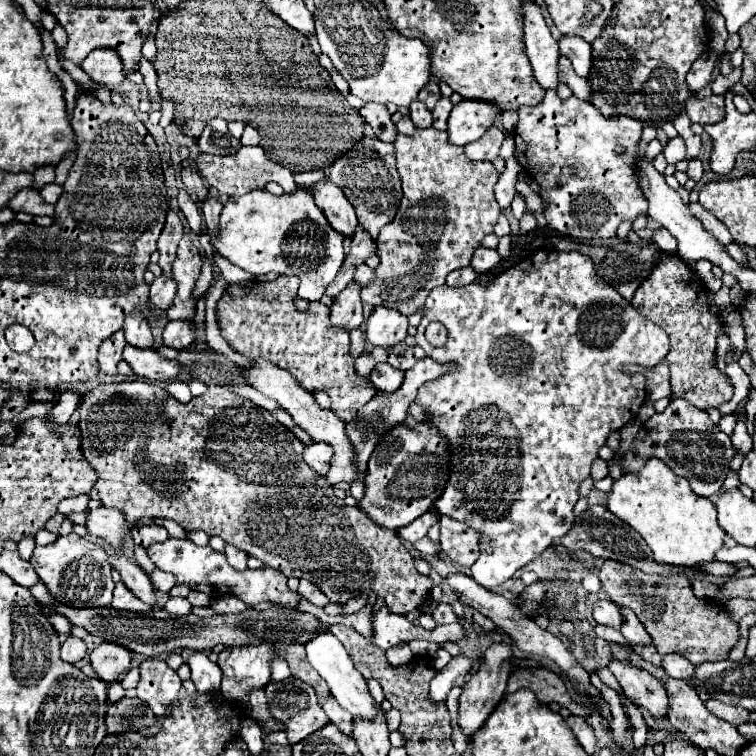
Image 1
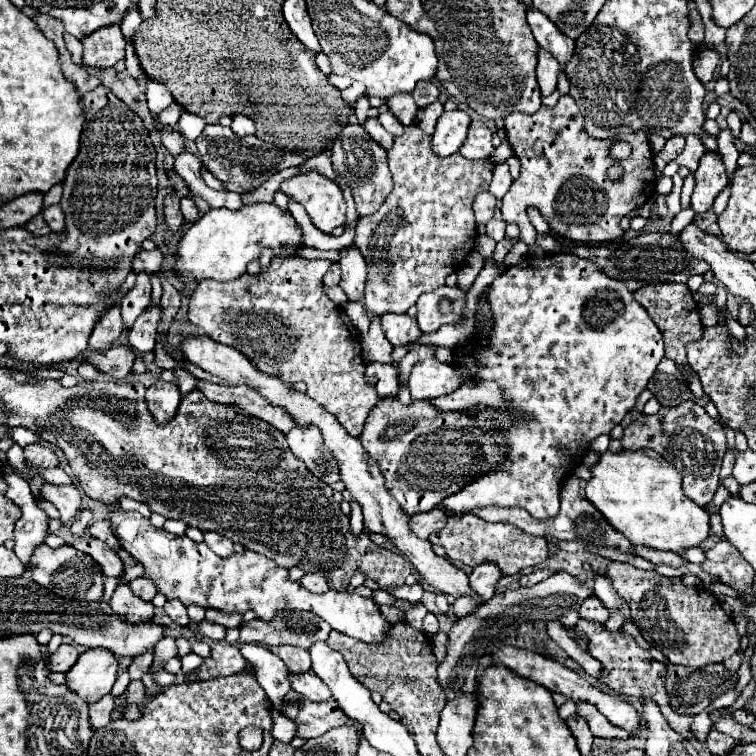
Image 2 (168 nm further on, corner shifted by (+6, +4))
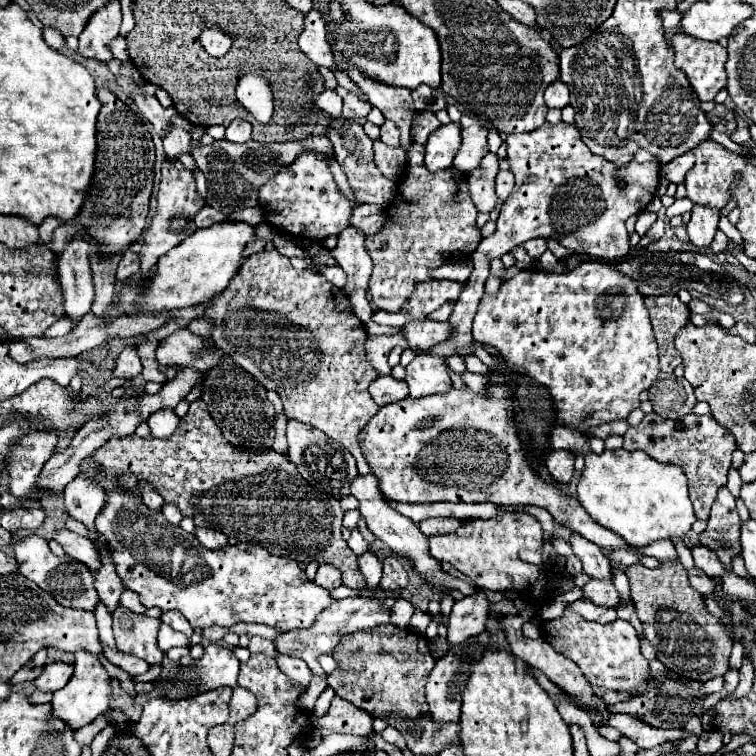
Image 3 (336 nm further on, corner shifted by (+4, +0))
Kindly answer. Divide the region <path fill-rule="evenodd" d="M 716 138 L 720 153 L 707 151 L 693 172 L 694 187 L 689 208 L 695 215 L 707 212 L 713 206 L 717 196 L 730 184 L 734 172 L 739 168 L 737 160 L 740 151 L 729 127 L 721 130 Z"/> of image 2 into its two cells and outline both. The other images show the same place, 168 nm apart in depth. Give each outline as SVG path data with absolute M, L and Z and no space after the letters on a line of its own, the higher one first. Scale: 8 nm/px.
M729 127L720 131L716 137L719 155L722 156L723 164L726 167L726 176L729 181L733 180L734 172L739 168L737 160L740 155L737 142L734 140Z
M710 151L701 157L696 171L693 172L694 187L690 196L690 209L695 215L703 214L711 208L717 196L730 184L726 176L722 156Z

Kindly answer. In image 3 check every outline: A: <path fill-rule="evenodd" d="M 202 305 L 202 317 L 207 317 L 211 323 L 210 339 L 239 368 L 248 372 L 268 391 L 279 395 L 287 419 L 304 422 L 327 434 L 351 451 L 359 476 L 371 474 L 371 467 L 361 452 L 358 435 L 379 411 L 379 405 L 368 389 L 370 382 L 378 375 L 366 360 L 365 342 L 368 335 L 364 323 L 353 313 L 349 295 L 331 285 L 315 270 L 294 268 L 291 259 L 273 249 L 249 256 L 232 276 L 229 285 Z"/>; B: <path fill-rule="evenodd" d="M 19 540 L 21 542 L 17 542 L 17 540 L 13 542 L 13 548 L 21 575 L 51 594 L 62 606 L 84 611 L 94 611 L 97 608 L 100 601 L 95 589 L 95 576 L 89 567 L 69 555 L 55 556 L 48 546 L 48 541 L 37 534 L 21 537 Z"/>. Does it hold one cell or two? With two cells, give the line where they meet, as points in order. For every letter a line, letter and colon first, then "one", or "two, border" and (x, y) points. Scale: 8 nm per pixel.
A: one
B: one

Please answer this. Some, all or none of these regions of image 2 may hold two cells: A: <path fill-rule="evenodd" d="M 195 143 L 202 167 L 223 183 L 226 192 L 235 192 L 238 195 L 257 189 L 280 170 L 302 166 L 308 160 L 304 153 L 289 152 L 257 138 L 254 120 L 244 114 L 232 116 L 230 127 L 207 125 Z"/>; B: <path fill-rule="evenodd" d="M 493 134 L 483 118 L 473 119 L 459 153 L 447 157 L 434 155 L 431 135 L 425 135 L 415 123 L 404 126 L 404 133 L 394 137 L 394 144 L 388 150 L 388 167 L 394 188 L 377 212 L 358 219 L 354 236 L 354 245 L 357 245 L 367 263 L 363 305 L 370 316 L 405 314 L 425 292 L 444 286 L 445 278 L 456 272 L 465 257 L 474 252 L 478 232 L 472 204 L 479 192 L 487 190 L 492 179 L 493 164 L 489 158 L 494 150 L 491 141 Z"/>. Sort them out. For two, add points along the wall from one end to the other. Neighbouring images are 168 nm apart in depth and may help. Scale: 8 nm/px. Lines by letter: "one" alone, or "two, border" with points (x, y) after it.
A: two, border (230, 126), (230, 129), (242, 138), (249, 134), (255, 135)
B: two, border (458, 153), (469, 159), (488, 159)

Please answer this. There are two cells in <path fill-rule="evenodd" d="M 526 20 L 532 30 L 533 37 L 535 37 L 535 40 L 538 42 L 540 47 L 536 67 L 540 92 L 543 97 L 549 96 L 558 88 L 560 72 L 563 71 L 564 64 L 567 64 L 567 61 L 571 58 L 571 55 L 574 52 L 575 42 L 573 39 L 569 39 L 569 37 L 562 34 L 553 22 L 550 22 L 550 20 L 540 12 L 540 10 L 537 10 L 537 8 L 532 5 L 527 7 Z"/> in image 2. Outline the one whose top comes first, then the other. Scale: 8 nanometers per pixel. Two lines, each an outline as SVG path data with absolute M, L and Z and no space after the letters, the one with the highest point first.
M532 5L527 7L526 20L540 49L547 50L564 67L574 52L573 39L562 34L553 22Z
M547 50L538 51L538 63L536 67L537 80L543 97L553 94L558 88L561 64Z

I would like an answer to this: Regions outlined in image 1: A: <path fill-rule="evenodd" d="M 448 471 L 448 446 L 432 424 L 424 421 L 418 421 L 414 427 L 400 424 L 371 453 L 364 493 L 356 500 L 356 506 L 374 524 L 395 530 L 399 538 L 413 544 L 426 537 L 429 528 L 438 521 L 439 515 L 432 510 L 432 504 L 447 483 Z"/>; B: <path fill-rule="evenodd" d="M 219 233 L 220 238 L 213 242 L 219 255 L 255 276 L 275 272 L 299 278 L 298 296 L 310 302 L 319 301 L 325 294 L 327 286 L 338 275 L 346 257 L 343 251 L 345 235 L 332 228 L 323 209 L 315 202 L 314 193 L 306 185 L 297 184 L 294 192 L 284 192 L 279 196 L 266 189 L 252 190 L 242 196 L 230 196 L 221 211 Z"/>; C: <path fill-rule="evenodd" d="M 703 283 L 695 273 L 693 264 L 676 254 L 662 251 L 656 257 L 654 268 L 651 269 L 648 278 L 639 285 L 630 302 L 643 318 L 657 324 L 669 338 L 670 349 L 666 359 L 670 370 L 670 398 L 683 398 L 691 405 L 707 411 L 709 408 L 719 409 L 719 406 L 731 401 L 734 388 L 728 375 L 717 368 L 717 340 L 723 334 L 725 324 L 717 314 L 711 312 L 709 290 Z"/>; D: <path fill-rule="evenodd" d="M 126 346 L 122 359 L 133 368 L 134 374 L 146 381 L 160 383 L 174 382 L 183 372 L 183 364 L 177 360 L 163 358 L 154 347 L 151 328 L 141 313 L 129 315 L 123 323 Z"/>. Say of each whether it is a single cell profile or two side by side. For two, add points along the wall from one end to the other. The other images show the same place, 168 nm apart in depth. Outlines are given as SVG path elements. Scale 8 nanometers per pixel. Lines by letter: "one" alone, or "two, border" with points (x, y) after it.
A: two, border (431, 510), (418, 515), (396, 531)
B: one
C: one
D: two, border (126, 343), (128, 342), (141, 349), (154, 347)

